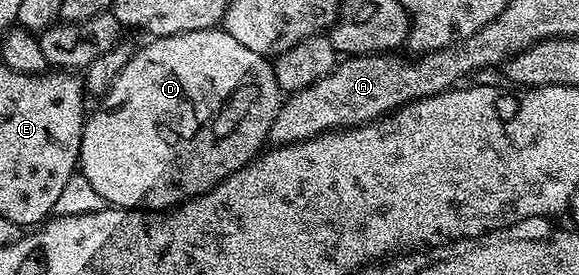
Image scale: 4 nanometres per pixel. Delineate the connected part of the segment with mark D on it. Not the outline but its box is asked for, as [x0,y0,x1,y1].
[79,27,283,211]

